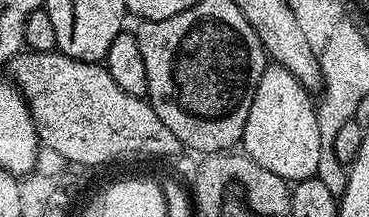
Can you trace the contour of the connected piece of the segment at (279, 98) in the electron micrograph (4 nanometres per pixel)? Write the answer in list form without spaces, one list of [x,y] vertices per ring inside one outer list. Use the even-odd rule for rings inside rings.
[[[265,65],[246,116],[242,150],[289,184],[316,177],[319,128],[314,98],[285,66]]]

